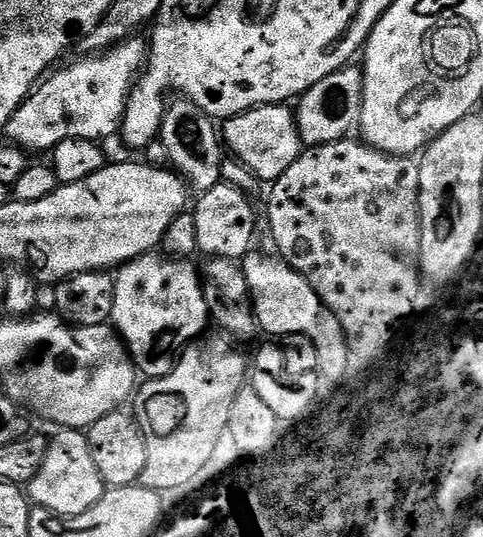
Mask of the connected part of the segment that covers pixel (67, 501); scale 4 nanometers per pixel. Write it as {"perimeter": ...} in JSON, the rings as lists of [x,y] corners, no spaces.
{"perimeter":[[[62,429],[46,446],[44,465],[28,485],[28,498],[34,507],[42,507],[55,517],[71,519],[96,505],[104,497],[107,485],[92,461],[92,449],[82,429]]]}

